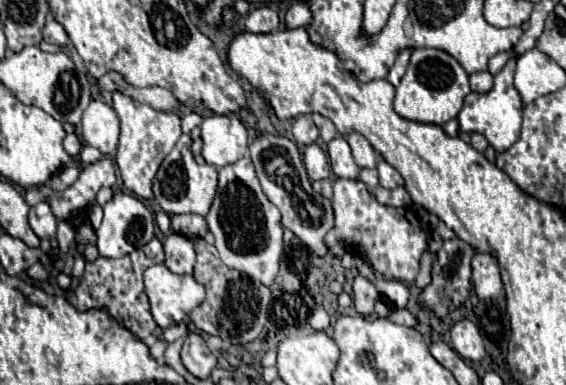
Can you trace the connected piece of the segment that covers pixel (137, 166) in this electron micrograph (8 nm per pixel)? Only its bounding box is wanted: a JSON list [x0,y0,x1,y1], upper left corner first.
[114,93,180,199]

